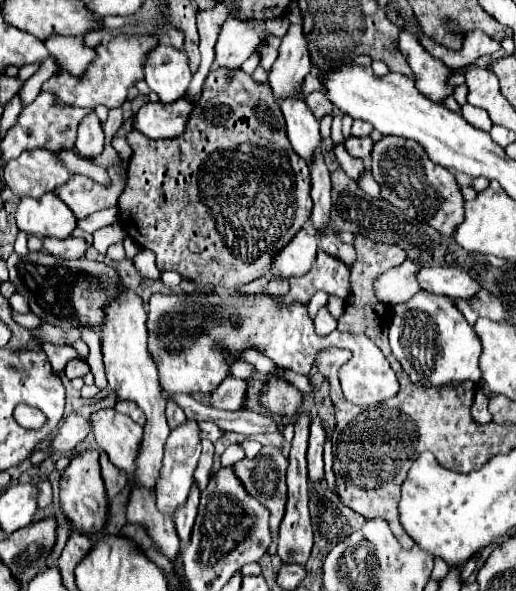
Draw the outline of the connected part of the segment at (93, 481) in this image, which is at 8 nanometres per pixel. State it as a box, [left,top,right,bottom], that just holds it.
[61,449,107,535]

